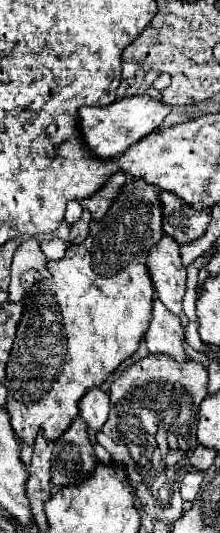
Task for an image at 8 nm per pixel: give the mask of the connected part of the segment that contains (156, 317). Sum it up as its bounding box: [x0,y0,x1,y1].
[145,298,187,362]

